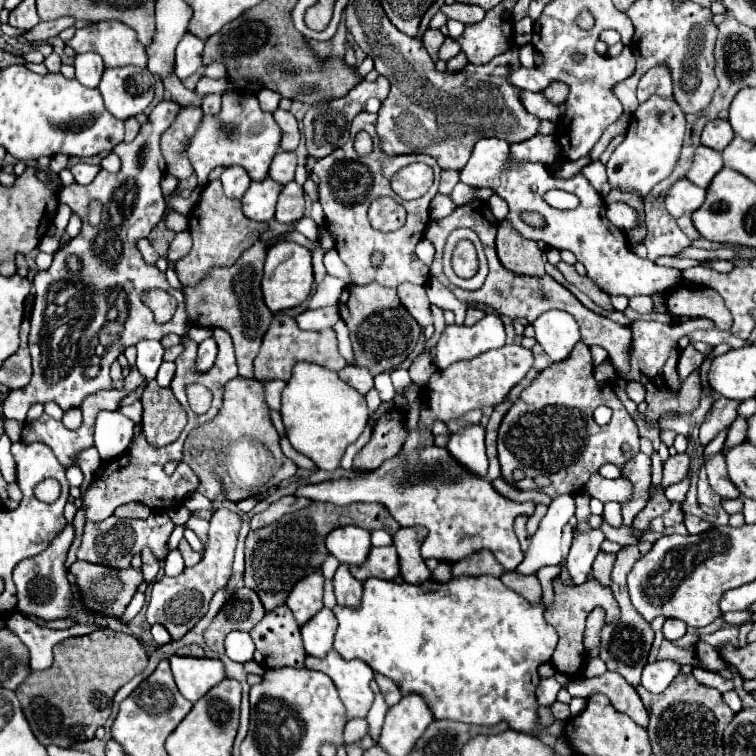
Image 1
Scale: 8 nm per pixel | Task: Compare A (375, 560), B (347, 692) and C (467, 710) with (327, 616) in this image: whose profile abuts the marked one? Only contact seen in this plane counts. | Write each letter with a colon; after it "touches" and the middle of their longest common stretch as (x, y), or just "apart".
A: apart
B: touches (318, 657)
C: touches (336, 628)

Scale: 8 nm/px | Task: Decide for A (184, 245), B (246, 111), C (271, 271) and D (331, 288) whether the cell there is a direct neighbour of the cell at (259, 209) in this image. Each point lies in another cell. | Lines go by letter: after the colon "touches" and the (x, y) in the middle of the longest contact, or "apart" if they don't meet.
A: apart
B: touches (260, 180)
C: apart
D: apart

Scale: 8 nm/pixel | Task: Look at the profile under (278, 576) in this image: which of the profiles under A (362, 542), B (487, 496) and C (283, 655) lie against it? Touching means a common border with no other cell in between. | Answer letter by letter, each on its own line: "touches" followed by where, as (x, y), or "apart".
A: touches (343, 526)
B: touches (362, 502)
C: touches (275, 608)

